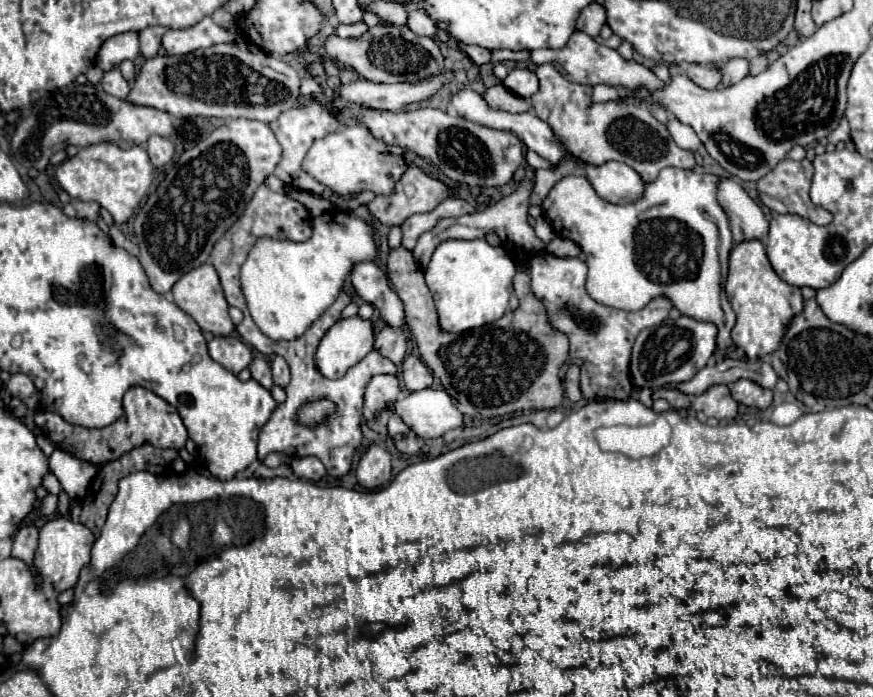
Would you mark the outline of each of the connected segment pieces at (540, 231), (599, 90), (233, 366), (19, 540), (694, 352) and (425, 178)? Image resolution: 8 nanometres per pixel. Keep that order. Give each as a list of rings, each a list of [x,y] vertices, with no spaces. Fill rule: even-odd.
[[[537,218],[537,224],[535,224],[535,234],[547,244],[555,234],[553,234],[553,230],[551,230],[551,226],[549,226],[549,222],[545,220],[545,218]]]
[[[597,84],[597,86],[593,88],[592,100],[595,103],[605,103],[609,102],[609,100],[617,100],[617,98],[619,98],[619,92],[617,92],[617,88],[613,88],[613,86]]]
[[[235,336],[213,338],[207,346],[209,346],[209,356],[233,374],[239,374],[253,360],[251,348]]]
[[[29,524],[29,526],[21,526],[15,534],[15,542],[13,542],[13,552],[11,556],[25,560],[27,564],[31,564],[35,548],[37,548],[37,538],[39,538],[39,530],[37,526]]]
[[[689,316],[665,320],[659,326],[645,328],[633,346],[631,354],[631,380],[637,388],[657,388],[665,384],[687,382],[699,372],[715,352],[717,328],[709,322],[697,322]]]
[[[411,164],[409,170],[401,176],[399,184],[395,186],[395,192],[391,196],[375,196],[375,200],[369,202],[369,210],[383,224],[395,226],[395,224],[403,224],[409,216],[413,216],[417,212],[431,212],[441,200],[445,200],[451,194],[453,192],[451,192],[451,188],[445,182],[441,182],[441,180],[425,174],[419,166]]]

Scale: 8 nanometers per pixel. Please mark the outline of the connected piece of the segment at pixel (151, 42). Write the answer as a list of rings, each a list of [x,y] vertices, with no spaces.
[[[149,26],[145,30],[139,32],[139,44],[141,44],[141,54],[145,58],[151,58],[159,52],[161,48],[161,36],[163,36],[165,28],[163,26]]]

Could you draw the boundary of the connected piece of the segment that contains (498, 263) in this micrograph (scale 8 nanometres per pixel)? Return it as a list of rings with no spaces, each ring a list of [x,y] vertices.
[[[445,240],[439,244],[425,268],[425,280],[433,294],[441,328],[465,332],[499,320],[507,312],[515,272],[515,258],[503,246],[491,246],[487,240]]]

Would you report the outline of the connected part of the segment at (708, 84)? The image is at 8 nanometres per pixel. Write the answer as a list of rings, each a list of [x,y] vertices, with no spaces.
[[[693,64],[691,70],[687,70],[687,76],[701,88],[705,90],[715,90],[717,84],[721,82],[721,70],[717,64],[711,66],[701,66],[701,64]]]

